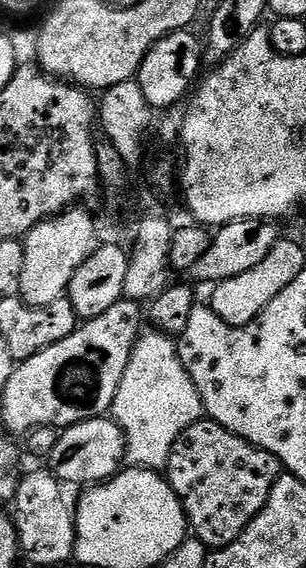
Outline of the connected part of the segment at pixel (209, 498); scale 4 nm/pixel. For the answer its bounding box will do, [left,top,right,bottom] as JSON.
[164,419,283,551]

